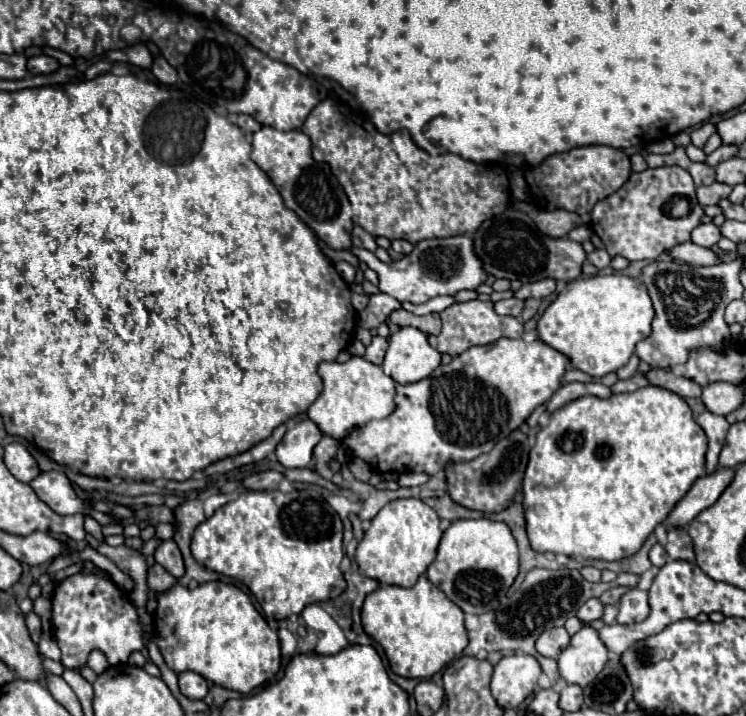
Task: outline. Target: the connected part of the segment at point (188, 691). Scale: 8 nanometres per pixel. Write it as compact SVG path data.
M194 671L180 673L178 685L180 685L182 695L186 695L188 699L204 699L206 693L208 693L208 681Z

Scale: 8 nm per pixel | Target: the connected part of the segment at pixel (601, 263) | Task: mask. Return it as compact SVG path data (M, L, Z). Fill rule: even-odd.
M598 249L588 255L588 263L592 263L596 269L606 269L608 267L608 253L604 253L604 249Z

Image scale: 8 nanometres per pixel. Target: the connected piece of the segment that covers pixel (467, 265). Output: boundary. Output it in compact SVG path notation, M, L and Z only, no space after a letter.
M466 235L446 237L446 239L428 239L420 241L410 255L404 255L400 261L382 263L374 253L366 249L352 247L352 253L366 263L378 275L378 287L382 293L410 303L426 303L438 295L456 295L462 289L476 289L486 281L484 269L480 269L480 261L472 257L472 239Z

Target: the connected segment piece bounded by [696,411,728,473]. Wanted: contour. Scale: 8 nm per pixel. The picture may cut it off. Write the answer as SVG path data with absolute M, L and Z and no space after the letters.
M704 411L696 417L696 423L704 429L708 437L708 451L706 451L706 471L714 473L718 469L718 455L724 445L726 433L728 433L728 421L722 415L714 415L710 411Z

